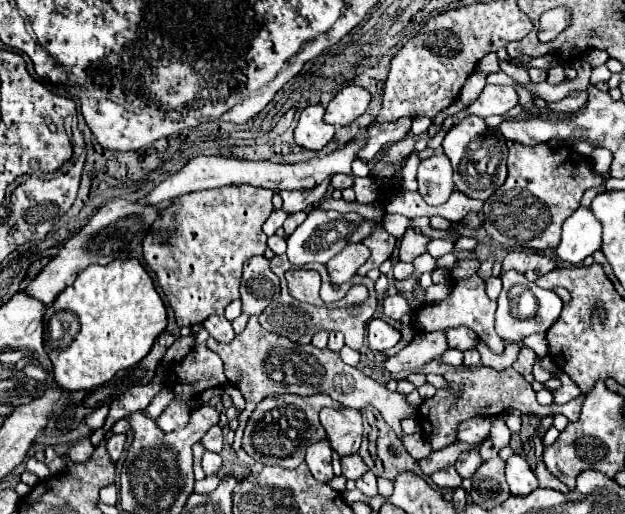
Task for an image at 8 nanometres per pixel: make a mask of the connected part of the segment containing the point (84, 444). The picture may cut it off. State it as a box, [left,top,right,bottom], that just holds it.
[69,438,95,462]

